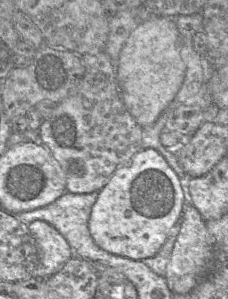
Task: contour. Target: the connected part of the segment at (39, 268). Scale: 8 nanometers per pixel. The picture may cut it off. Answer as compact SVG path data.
M32 221L29 231L38 253L34 276L48 278L67 263L73 256L73 250L64 236L46 221Z

